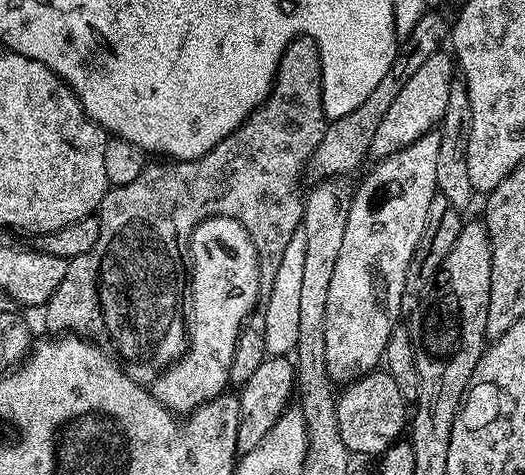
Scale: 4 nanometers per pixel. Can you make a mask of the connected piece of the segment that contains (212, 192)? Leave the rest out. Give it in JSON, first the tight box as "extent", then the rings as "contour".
{"extent":[44,35,326,385],"contour":[[[299,35],[297,39],[293,39],[287,45],[280,57],[278,71],[274,75],[274,85],[270,88],[270,94],[236,130],[228,133],[228,137],[224,137],[208,153],[204,153],[198,159],[151,162],[140,173],[140,177],[136,177],[136,181],[131,181],[128,185],[124,185],[124,189],[110,187],[107,190],[106,196],[102,199],[102,204],[98,206],[96,212],[100,221],[100,235],[96,237],[96,245],[92,245],[92,249],[88,249],[88,253],[80,253],[80,257],[67,262],[64,281],[60,281],[60,285],[56,285],[56,293],[52,293],[50,300],[44,304],[46,327],[50,330],[47,332],[62,333],[67,331],[75,335],[81,335],[82,338],[88,339],[92,343],[97,343],[99,347],[109,352],[118,366],[122,368],[122,372],[128,377],[132,377],[132,381],[143,385],[153,383],[154,378],[169,363],[175,363],[181,357],[182,352],[186,350],[188,319],[184,314],[183,296],[182,299],[178,296],[178,282],[181,279],[183,282],[188,271],[188,248],[196,225],[212,217],[232,217],[236,221],[240,221],[240,225],[244,225],[244,229],[248,229],[248,237],[252,237],[252,245],[256,245],[258,268],[260,269],[259,296],[270,295],[272,293],[272,281],[276,277],[276,269],[280,265],[280,257],[284,255],[284,248],[288,245],[288,241],[292,241],[292,233],[299,230],[302,225],[304,195],[301,190],[298,192],[298,178],[301,177],[302,171],[304,175],[304,168],[307,166],[310,154],[314,152],[316,145],[322,140],[322,134],[325,131],[326,123],[322,113],[322,58],[320,57],[320,49],[318,48],[318,42],[312,37]]]}

